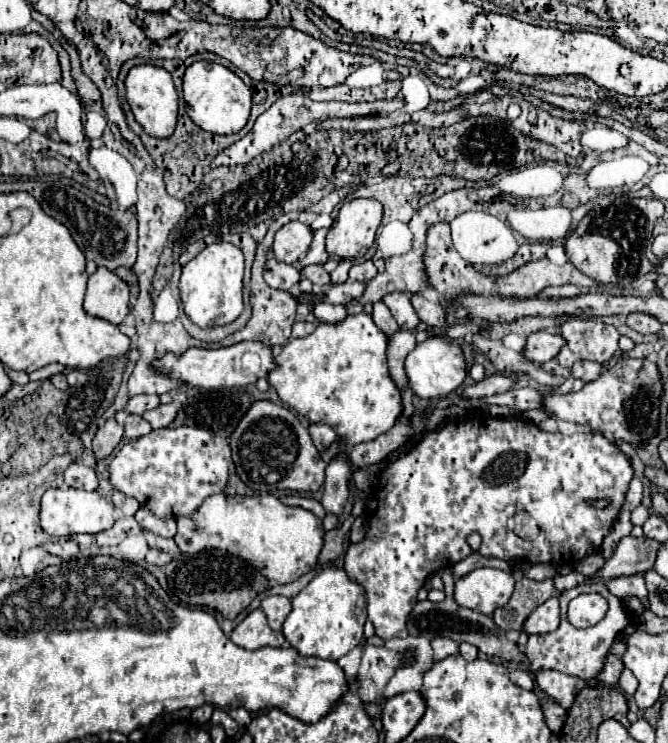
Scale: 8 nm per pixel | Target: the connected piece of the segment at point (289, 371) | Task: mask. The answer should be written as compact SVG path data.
M368 313L346 315L340 323L318 323L316 331L308 337L290 339L284 345L282 353L276 357L278 367L268 373L268 381L276 389L284 405L296 409L308 421L326 421L326 425L330 425L340 437L344 437L348 445L372 441L378 435L390 431L402 415L400 391L388 373L386 347L388 335L374 325L372 315Z

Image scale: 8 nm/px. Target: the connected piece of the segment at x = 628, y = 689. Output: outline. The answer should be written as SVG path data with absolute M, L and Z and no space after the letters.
M624 669L624 671L622 671L620 681L618 681L618 687L620 687L624 693L628 693L628 695L632 695L632 693L636 691L638 681L636 681L636 677L630 673L630 669Z

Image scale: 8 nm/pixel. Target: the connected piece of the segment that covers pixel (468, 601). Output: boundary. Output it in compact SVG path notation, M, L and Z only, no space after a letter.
M480 567L470 571L468 575L456 579L456 587L454 587L454 601L466 609L474 609L478 613L484 615L492 615L498 607L506 605L510 595L514 591L514 577L508 571L502 569L494 569L494 567Z

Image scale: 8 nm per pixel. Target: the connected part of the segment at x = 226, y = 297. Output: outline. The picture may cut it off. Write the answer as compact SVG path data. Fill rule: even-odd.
M212 243L200 251L184 269L180 277L180 297L184 313L202 329L214 325L228 325L242 313L242 275L244 257L232 243Z

